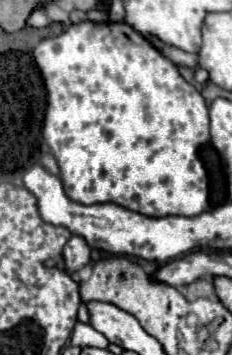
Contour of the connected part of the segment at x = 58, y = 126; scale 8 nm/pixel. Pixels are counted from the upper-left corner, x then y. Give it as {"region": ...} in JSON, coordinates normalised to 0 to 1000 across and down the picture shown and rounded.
{"region":[[[332,62],[306,68],[280,90],[228,107],[194,107],[159,124],[151,175],[185,208],[185,231],[203,248],[203,310],[194,310],[194,344],[185,344],[185,394],[211,406],[220,434],[254,462],[254,501],[272,513],[280,546],[349,575],[444,575],[444,569],[496,569],[547,592],[582,592],[625,608],[849,608],[866,597],[909,592],[901,575],[901,507],[892,479],[866,456],[858,417],[901,400],[901,327],[892,327],[892,293],[866,259],[815,237],[780,203],[772,186],[746,180],[728,163],[711,163],[642,113],[625,113],[599,90],[582,90],[539,62]]]}

